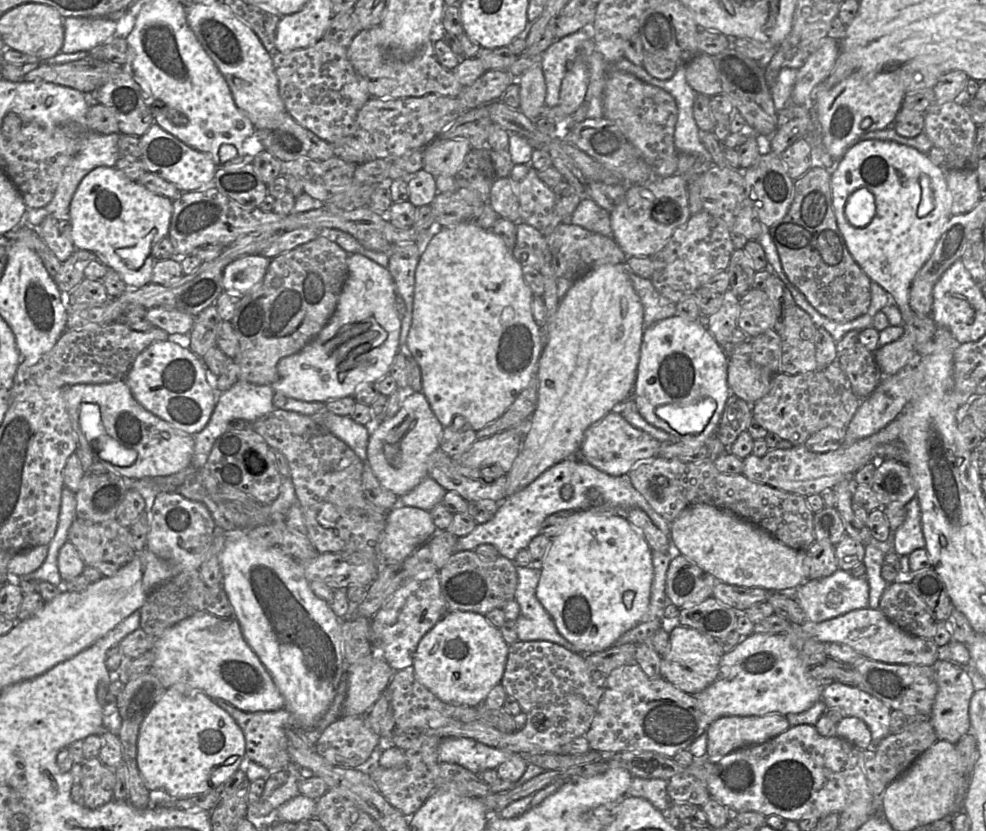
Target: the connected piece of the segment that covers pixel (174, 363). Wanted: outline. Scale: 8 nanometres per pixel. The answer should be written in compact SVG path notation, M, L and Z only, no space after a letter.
M167 339L153 342L139 353L125 381L141 406L173 428L191 435L206 426L217 403L217 392L208 382L207 370L201 359L189 348Z

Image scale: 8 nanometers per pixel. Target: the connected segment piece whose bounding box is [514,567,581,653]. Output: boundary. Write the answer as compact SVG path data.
M516 567L516 570L518 585L514 600L520 606L520 614L516 619L518 640L546 640L571 652L581 653L575 645L560 634L551 616L536 597L541 570L528 567Z

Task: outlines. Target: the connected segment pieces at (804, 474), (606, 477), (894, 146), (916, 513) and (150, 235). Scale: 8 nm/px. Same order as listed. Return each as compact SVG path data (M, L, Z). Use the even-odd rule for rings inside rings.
M897 417L877 433L849 446L840 446L836 450L825 453L812 452L805 445L794 445L789 449L775 448L769 450L762 457L752 453L743 459L742 474L751 481L804 497L811 494L821 494L826 489L832 489L841 480L853 476L865 464L873 462L877 448L882 444L899 440L899 434L900 424Z
M570 457L543 472L524 489L506 497L501 503L495 516L488 522L477 524L476 528L466 535L459 537L455 552L475 550L481 544L494 545L499 554L513 561L521 549L526 549L530 541L540 534L544 520L557 512L566 510L587 510L594 501L589 501L587 491L596 487L602 496L604 504L627 509L642 509L665 535L670 537L670 522L658 514L644 497L632 486L626 476L612 476L576 457Z
M877 139L862 140L851 146L830 170L832 204L847 248L871 281L879 284L889 295L903 319L903 335L873 354L883 376L891 376L903 369L915 355L915 332L912 325L913 310L909 304L909 291L918 272L930 258L941 237L945 225L952 216L951 193L946 181L946 171L930 160L928 154L897 142ZM859 188L868 189L875 197L876 213L872 221L863 228L852 226L846 218L845 206L850 195Z
M918 497L907 504L907 515L903 524L895 531L895 552L899 556L910 555L916 549L925 548L922 531L921 508Z
M99 166L82 179L72 197L69 206L71 237L76 249L93 252L106 266L116 271L127 286L140 288L151 283L153 249L163 238L168 237L172 213L171 199L149 191L115 167Z

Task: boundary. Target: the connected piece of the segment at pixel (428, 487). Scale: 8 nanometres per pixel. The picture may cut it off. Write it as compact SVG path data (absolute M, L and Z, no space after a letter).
M429 475L414 489L399 496L395 507L415 507L430 511L442 503L446 490Z

